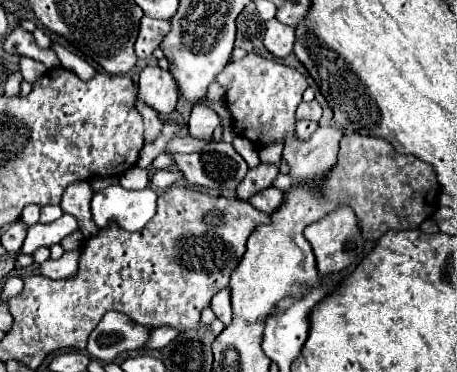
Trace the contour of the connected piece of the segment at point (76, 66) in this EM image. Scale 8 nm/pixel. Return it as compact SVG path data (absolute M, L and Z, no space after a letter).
M53 45L53 49L55 49L55 53L57 53L57 57L59 57L61 65L63 65L65 69L73 71L75 75L79 75L79 79L89 81L89 79L93 77L93 69L89 67L89 63L87 63L87 61L83 61L81 57L73 55L71 51L67 51L67 49L59 47L59 45Z

